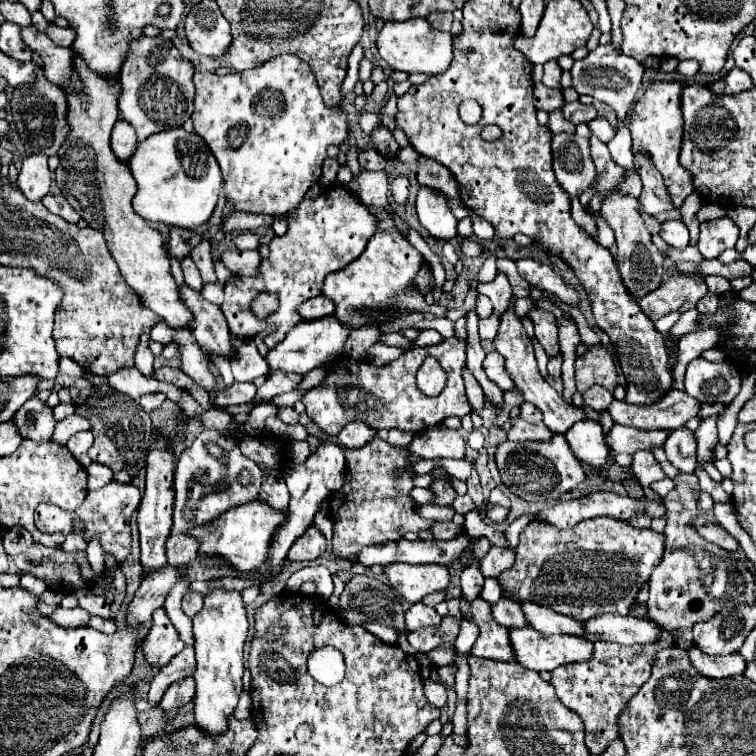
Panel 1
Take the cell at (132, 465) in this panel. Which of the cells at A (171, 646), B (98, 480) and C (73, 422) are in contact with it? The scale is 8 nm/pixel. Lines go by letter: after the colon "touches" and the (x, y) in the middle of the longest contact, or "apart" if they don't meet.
A: apart
B: touches (104, 464)
C: touches (84, 417)

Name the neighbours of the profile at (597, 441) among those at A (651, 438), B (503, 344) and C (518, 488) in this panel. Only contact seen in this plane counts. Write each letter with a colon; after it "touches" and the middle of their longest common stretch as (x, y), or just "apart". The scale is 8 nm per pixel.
A: touches (606, 442)
B: touches (574, 424)
C: touches (572, 453)

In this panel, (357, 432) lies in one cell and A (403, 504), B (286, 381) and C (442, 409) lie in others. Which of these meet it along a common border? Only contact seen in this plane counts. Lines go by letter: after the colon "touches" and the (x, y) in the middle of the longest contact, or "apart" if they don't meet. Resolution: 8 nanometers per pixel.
A: touches (363, 445)
B: apart
C: touches (356, 422)

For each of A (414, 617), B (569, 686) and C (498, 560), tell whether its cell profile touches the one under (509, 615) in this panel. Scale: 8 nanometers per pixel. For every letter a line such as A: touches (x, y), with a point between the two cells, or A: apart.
A: apart
B: apart
C: apart

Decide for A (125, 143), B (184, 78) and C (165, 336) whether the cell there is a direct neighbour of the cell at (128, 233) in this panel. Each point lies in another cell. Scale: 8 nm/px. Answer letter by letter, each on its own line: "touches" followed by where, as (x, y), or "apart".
A: touches (110, 144)
B: touches (118, 98)
C: touches (170, 327)

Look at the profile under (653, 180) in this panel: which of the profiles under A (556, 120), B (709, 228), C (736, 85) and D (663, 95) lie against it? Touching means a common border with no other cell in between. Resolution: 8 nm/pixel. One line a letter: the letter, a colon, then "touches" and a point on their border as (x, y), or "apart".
A: apart
B: apart
C: apart
D: touches (659, 172)

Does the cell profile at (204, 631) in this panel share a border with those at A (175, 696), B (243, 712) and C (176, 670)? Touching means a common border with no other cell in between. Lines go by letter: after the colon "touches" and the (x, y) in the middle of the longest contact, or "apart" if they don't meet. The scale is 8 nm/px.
A: touches (194, 688)
B: touches (237, 701)
C: touches (195, 661)

